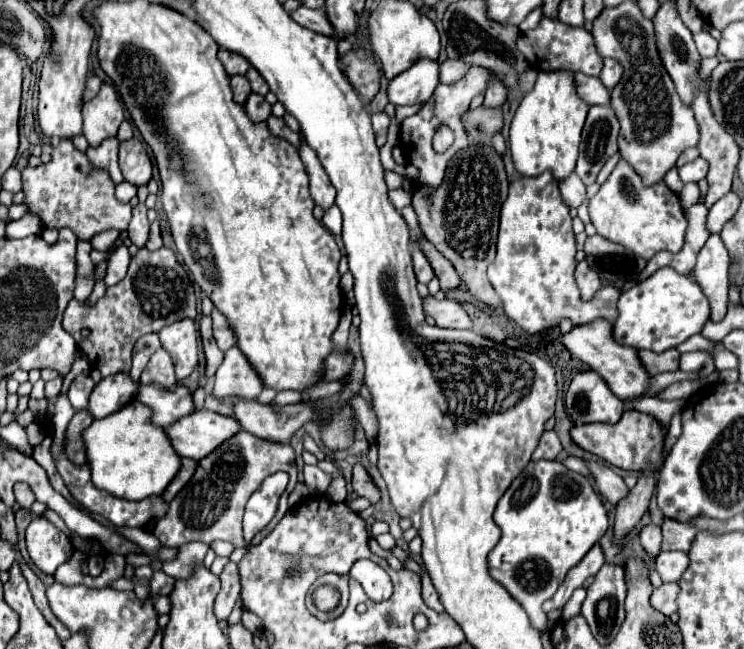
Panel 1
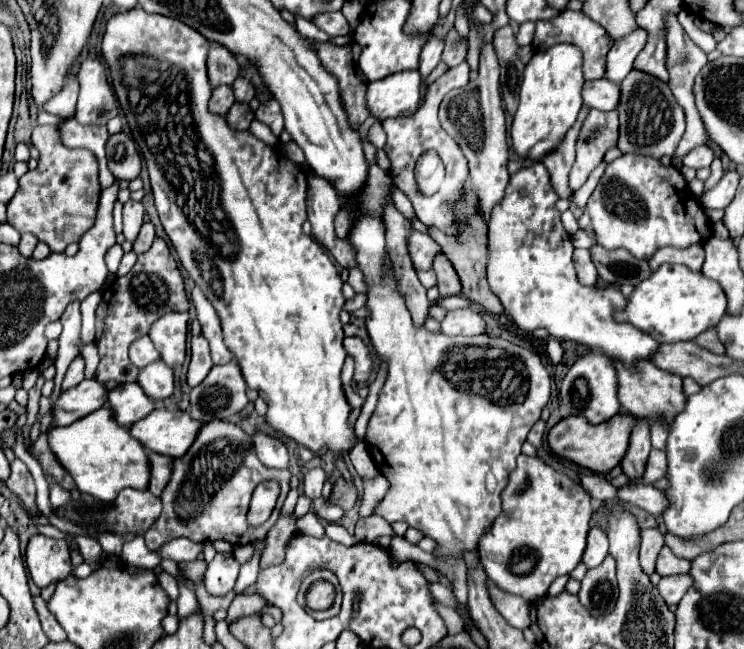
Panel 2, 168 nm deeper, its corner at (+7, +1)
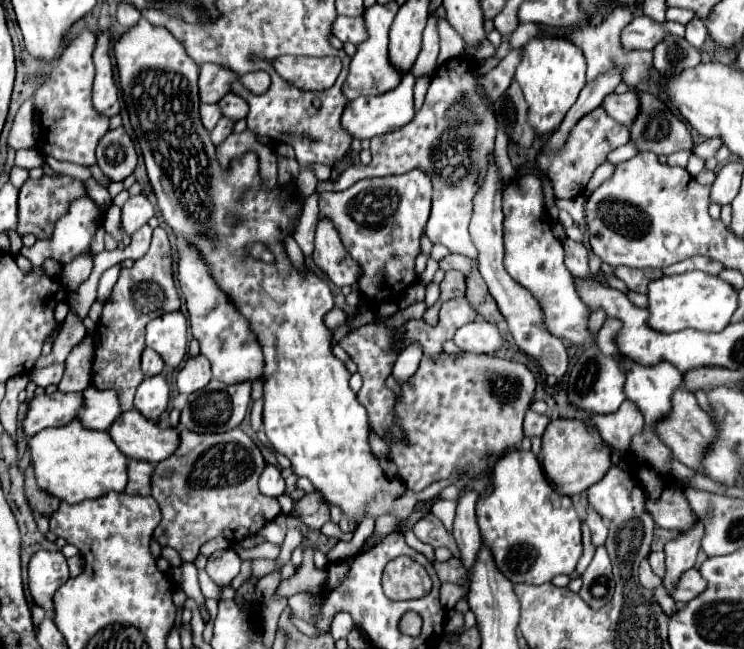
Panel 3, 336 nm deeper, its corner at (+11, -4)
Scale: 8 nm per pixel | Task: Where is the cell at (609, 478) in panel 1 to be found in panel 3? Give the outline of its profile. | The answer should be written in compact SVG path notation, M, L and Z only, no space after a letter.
M670 485L664 489L664 495L658 501L646 501L650 515L654 517L656 525L662 529L674 531L688 531L696 525L696 515L690 509L690 503L680 485Z

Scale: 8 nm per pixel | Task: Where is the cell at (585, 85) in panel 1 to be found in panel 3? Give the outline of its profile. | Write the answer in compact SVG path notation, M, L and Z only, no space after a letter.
M634 91L616 95L612 93L610 97L604 99L604 109L608 111L608 115L624 125L632 123L632 117L636 117L636 113L640 113L640 99L636 97Z

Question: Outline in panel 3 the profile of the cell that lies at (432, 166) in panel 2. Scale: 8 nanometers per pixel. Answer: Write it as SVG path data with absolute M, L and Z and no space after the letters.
M412 169L402 175L378 177L378 179L362 179L344 191L332 191L320 195L320 219L330 219L342 239L342 245L350 253L350 257L364 267L364 275L358 277L358 287L362 297L370 303L384 303L398 299L410 285L416 283L418 275L414 269L414 261L420 253L420 237L424 235L424 225L430 217L432 207L432 181L430 175Z

